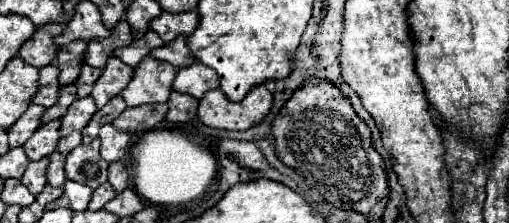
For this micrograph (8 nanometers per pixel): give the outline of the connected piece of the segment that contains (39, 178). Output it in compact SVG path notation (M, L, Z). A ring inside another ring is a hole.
M44 158L44 160L38 160L38 162L30 162L24 176L20 178L22 184L32 192L32 194L38 194L44 190L44 186L48 184L46 182L46 170L48 170L48 164L50 160Z

